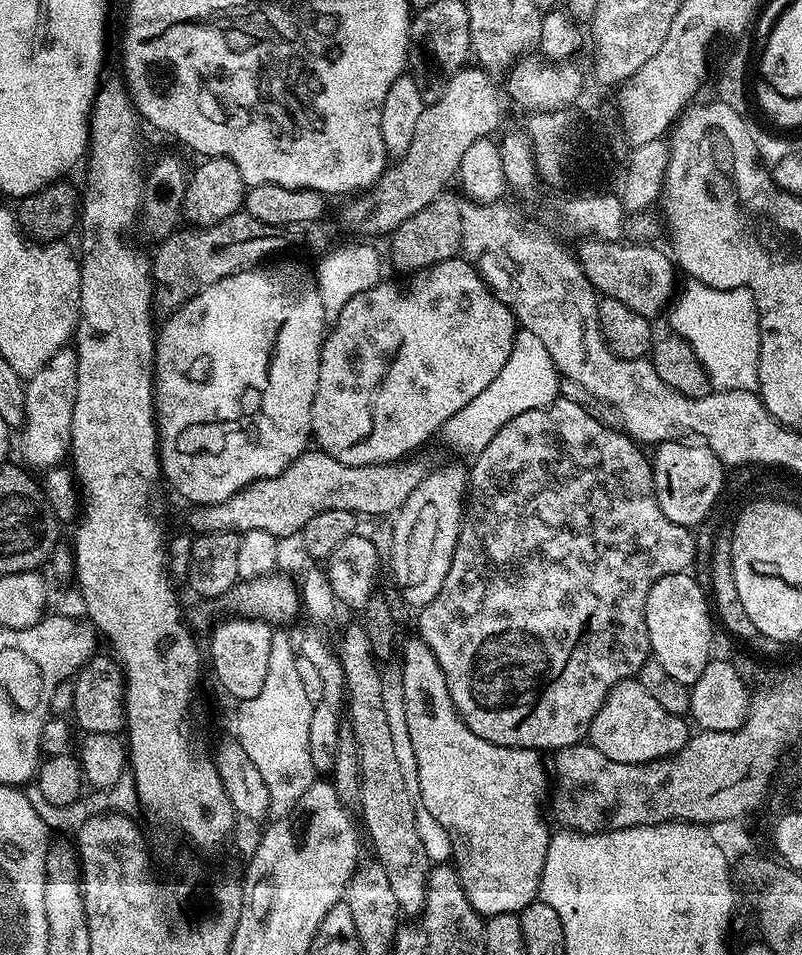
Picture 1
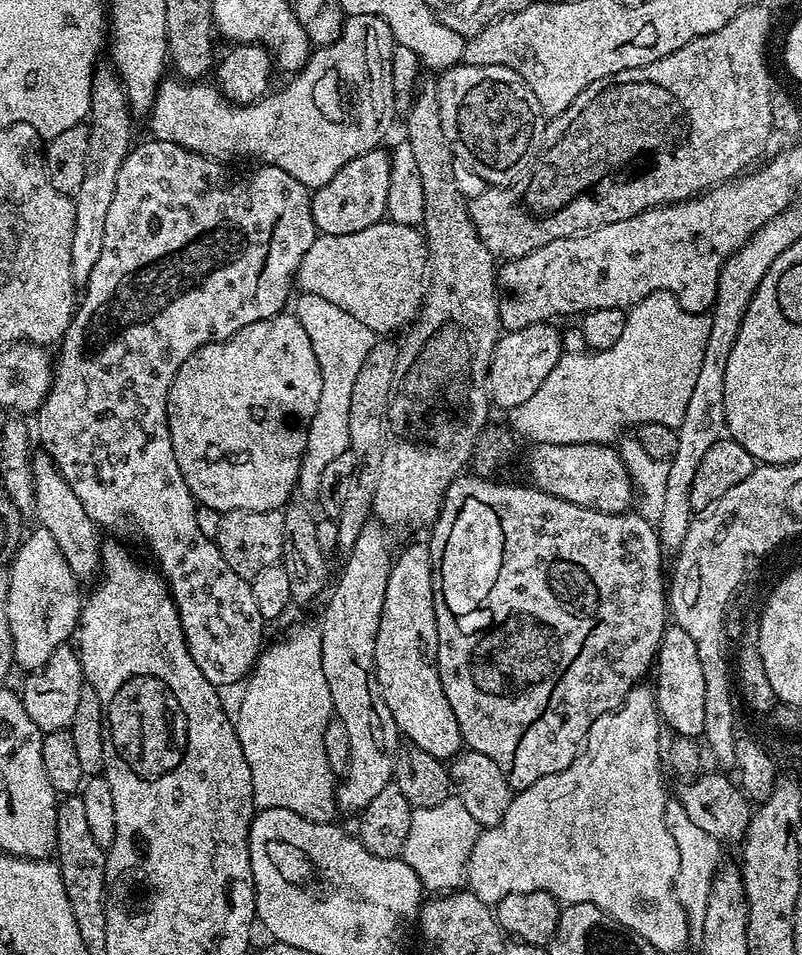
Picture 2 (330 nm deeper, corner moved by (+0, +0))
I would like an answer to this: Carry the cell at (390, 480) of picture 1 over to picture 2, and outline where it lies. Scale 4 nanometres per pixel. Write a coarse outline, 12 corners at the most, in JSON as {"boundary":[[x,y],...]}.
{"boundary":[[537,444],[531,487],[606,514],[634,504],[606,444]]}

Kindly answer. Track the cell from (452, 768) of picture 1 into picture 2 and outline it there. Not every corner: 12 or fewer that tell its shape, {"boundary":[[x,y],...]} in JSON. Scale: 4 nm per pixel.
{"boundary":[[432,552],[393,561],[374,642],[399,735],[461,751],[436,669]]}

